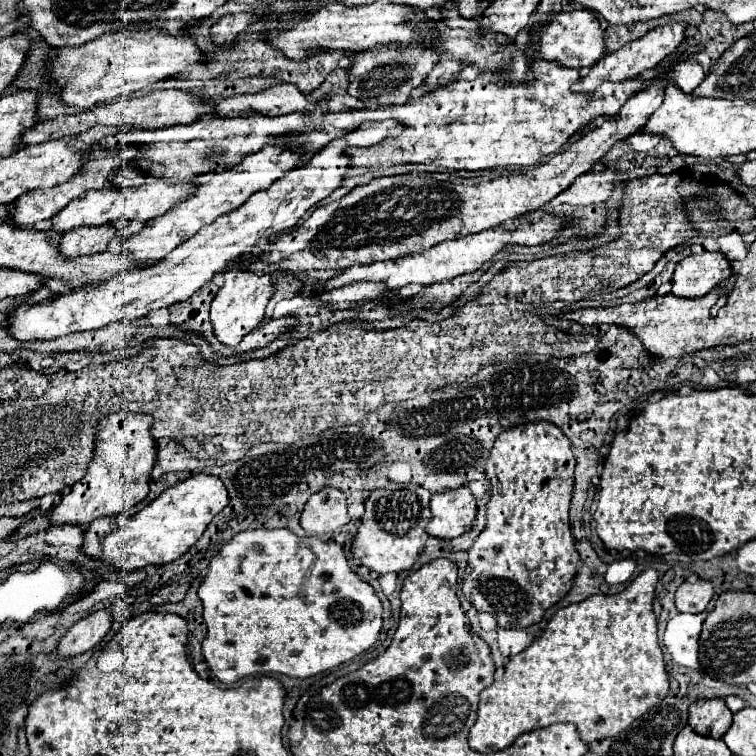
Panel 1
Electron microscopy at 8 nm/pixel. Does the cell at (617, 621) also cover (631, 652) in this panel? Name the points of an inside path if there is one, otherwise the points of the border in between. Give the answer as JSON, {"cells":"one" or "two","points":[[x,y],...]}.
{"cells":"one","points":[[624,638],[635,644]]}

